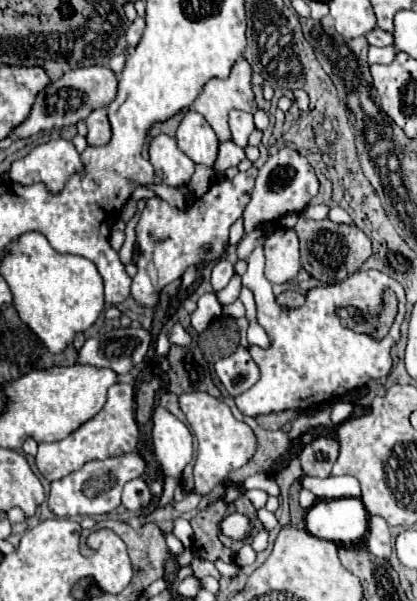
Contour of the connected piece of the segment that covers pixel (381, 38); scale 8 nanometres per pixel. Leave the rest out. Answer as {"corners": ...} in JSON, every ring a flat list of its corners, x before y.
{"corners":[[379,28,371,30,371,34,367,34,367,40,371,46,393,46,393,34]]}

